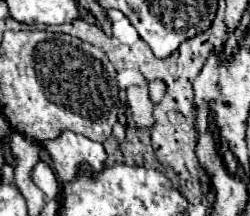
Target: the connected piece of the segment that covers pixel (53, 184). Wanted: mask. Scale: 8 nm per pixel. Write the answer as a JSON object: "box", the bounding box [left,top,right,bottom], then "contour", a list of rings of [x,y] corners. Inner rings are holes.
{"box":[32,162,58,198],"contour":[[[36,162],[32,168],[32,182],[48,196],[48,198],[56,198],[58,196],[58,180],[54,170],[46,164],[46,162]]]}

